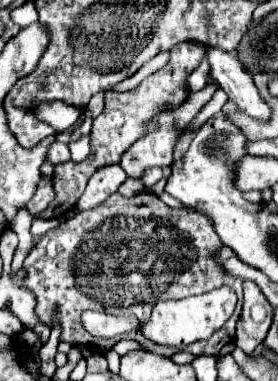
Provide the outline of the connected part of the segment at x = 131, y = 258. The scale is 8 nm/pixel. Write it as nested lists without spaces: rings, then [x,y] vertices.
[[[150,192],[132,198],[112,194],[102,206],[80,212],[44,234],[40,244],[24,260],[26,276],[22,288],[34,294],[34,312],[42,324],[52,326],[52,318],[58,318],[62,330],[60,342],[96,344],[100,352],[106,352],[120,336],[102,342],[90,336],[80,324],[84,310],[102,310],[114,316],[130,312],[140,318],[140,324],[146,324],[158,300],[198,296],[226,284],[238,294],[238,306],[232,318],[210,340],[182,348],[194,356],[218,356],[234,340],[234,326],[242,310],[242,280],[224,274],[212,262],[210,254],[220,246],[222,240],[218,240],[214,226],[198,212],[168,208]]]

